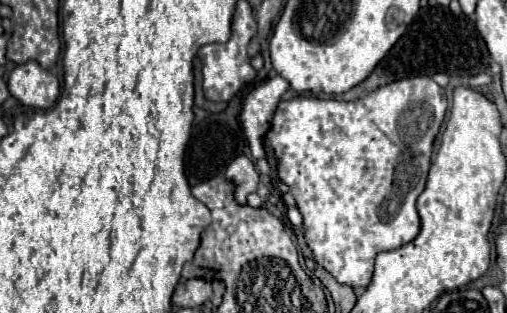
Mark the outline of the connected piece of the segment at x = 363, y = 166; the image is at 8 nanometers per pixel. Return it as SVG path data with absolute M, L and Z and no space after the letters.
M413 76L407 80L395 80L383 88L377 88L373 92L369 92L365 98L359 98L355 102L337 102L337 100L317 100L317 98L293 98L287 102L279 102L271 128L265 136L265 142L273 148L273 154L279 162L279 178L291 188L291 194L297 202L299 212L303 214L305 220L305 242L307 246L313 250L313 256L317 260L317 264L321 264L337 282L347 284L351 288L367 288L367 284L371 284L371 276L373 276L373 264L375 264L375 256L379 252L385 250L395 250L401 248L403 244L411 242L421 228L421 220L415 208L415 202L419 198L419 194L425 188L427 182L427 172L429 172L429 160L431 160L431 152L433 152L433 140L443 124L447 112L447 98L441 86L437 86L429 76Z

